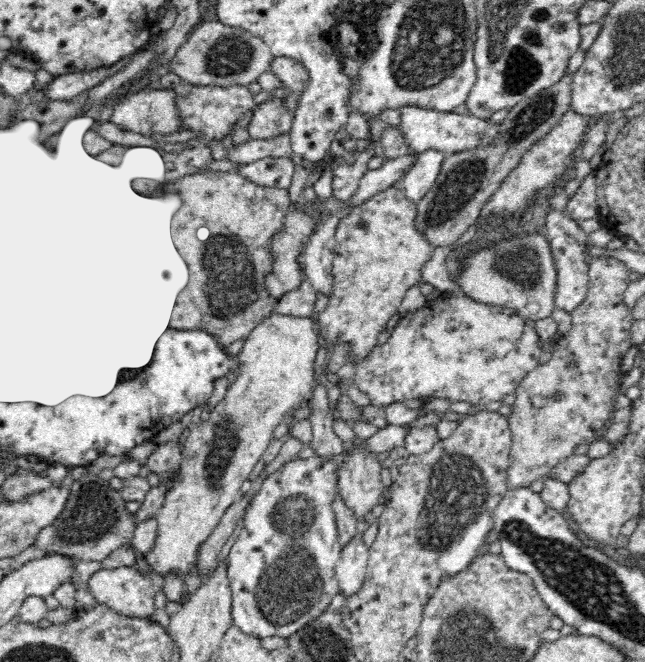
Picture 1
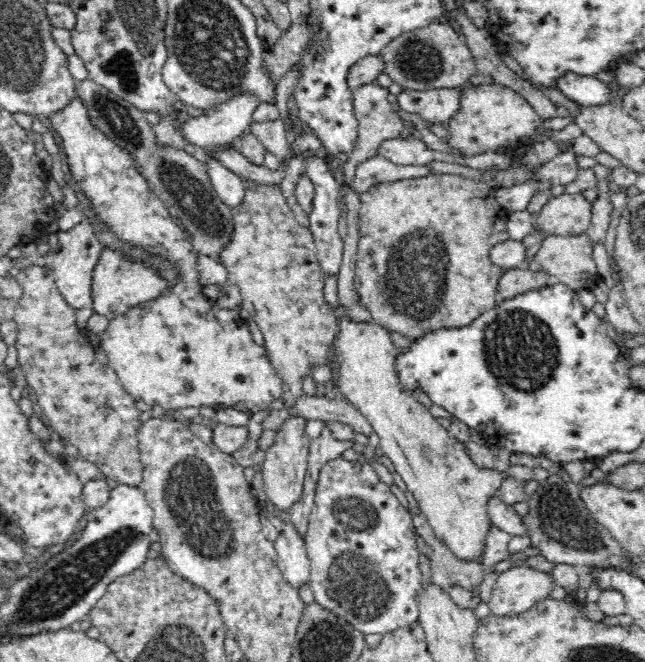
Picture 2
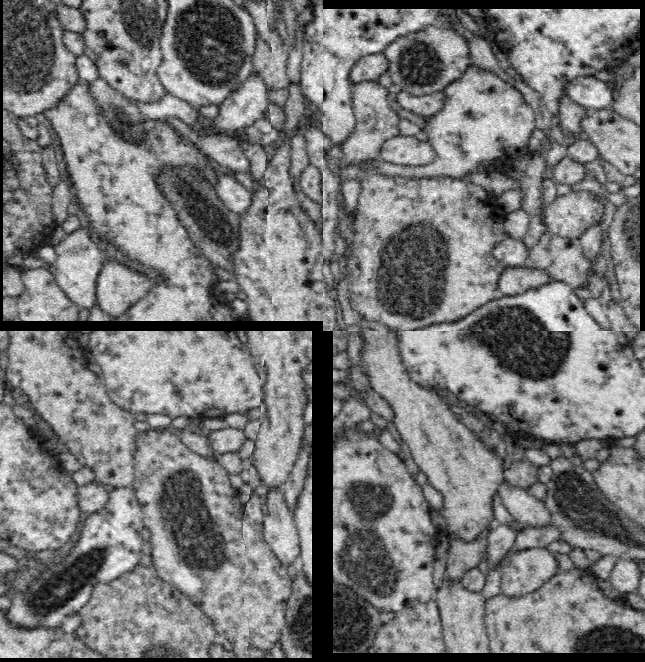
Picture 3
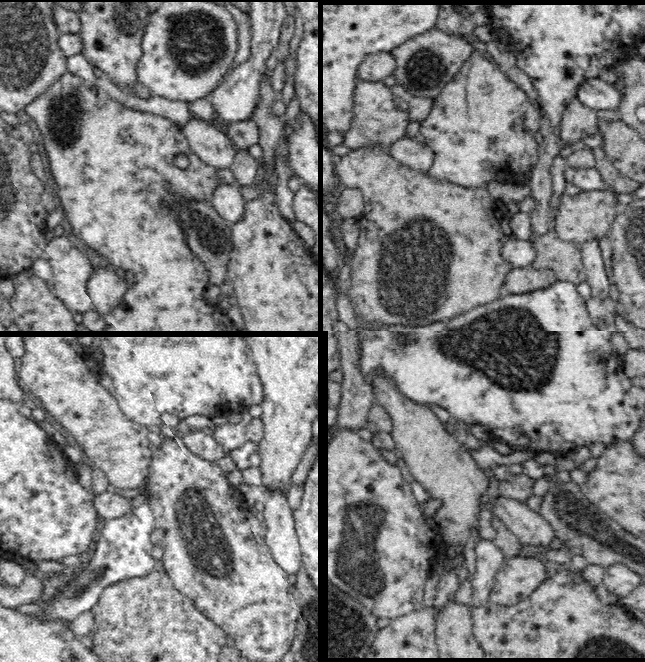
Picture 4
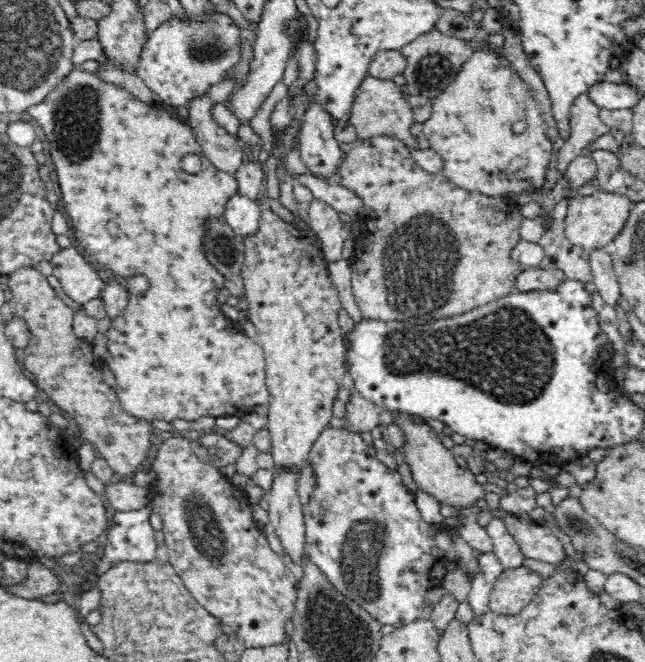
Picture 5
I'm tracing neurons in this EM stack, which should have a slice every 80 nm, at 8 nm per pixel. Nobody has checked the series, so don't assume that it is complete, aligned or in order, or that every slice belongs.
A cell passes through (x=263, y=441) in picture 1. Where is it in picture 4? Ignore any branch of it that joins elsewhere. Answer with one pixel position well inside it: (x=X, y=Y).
(x=446, y=468)

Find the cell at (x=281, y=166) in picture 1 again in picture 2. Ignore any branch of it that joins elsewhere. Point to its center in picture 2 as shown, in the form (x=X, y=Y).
(x=376, y=170)

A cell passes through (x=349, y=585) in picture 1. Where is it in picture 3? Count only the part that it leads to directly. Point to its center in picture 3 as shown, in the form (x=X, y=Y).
(x=280, y=527)

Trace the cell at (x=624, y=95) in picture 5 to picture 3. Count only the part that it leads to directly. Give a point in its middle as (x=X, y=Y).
(x=589, y=92)

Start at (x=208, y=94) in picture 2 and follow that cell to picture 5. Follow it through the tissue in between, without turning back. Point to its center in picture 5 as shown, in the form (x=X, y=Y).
(x=181, y=61)

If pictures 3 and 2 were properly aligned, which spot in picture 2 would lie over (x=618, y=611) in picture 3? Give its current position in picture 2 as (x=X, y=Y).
(x=608, y=630)

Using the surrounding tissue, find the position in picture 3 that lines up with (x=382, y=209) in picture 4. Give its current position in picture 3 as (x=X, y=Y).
(x=381, y=208)

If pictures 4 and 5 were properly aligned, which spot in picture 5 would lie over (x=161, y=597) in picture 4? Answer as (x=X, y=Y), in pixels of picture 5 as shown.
(x=162, y=586)

